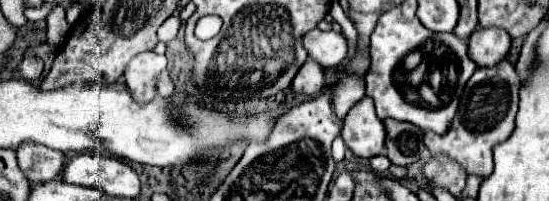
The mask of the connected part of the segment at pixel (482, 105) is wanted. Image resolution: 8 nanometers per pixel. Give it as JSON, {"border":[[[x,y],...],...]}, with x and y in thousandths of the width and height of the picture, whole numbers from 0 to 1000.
{"border":[[[923,299],[909,308],[898,338],[869,338],[854,388],[832,567],[821,607],[821,647],[807,677],[792,657],[774,657],[770,706],[785,756],[785,786],[811,766],[821,806],[832,806],[851,866],[869,866],[887,886],[898,856],[898,726],[923,697],[938,637],[938,567],[945,507],[949,398],[938,368],[938,328]]]}

